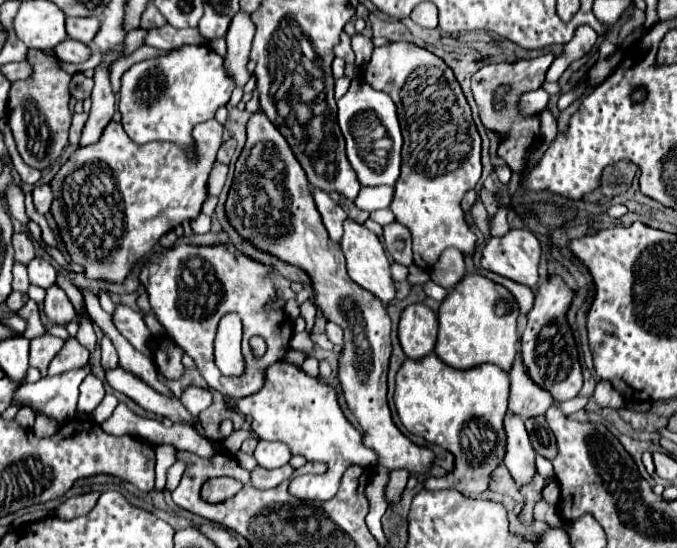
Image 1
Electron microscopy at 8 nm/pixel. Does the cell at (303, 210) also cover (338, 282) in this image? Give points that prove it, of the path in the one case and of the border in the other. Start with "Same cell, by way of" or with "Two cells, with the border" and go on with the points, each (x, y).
Same cell, by way of (319, 248)

